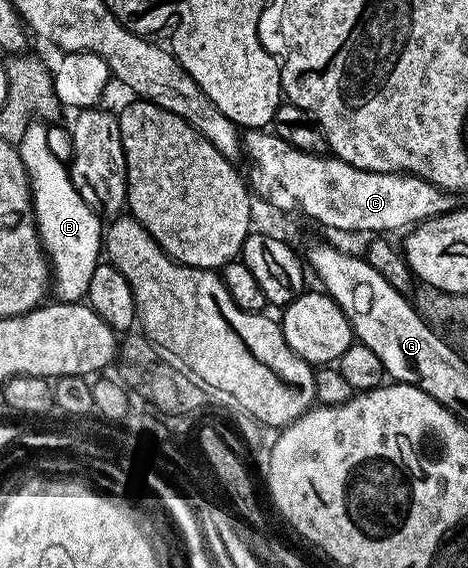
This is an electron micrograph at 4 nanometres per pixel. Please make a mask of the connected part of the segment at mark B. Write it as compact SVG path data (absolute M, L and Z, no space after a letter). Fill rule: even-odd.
M32 122L16 148L27 169L36 227L49 259L53 296L61 303L77 303L87 296L90 279L101 260L104 225L101 216L94 214L74 189L69 168L52 151L46 127L45 122Z

